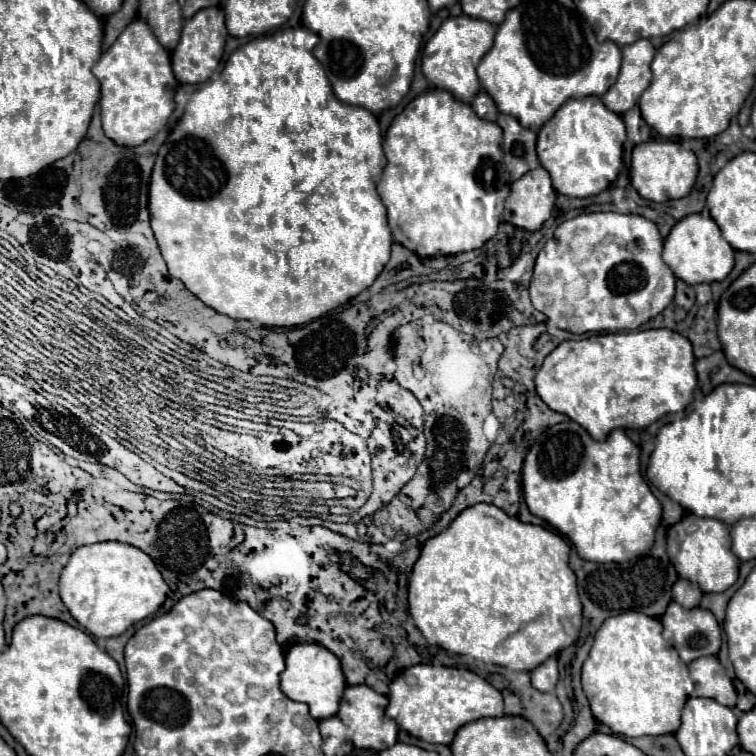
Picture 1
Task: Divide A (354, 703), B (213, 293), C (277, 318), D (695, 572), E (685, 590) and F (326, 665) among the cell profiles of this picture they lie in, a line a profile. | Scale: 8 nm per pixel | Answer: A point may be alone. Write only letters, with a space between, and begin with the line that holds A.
A
B C
D
E
F

